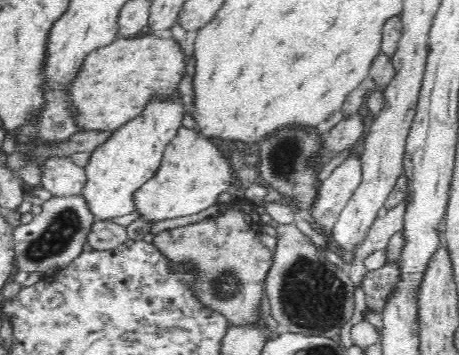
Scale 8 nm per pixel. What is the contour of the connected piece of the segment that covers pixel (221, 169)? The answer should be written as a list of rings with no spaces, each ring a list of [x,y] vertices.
[[[181,128],[177,138],[165,145],[155,172],[132,190],[133,212],[143,222],[153,224],[169,218],[198,214],[218,204],[220,194],[231,190],[233,184],[233,169],[230,164],[230,186],[227,186],[229,168],[221,152],[225,151],[219,150],[211,140],[203,140],[195,136],[195,132]]]

